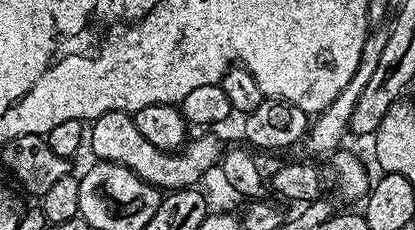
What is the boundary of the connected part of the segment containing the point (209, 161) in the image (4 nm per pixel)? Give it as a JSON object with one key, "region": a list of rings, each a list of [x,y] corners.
{"region":[[[106,112],[90,121],[89,148],[91,144],[91,152],[95,155],[96,161],[120,164],[133,170],[133,174],[137,174],[157,189],[174,190],[198,185],[198,180],[211,167],[214,169],[220,163],[221,147],[219,148],[218,138],[203,135],[207,134],[199,134],[196,140],[188,139],[182,148],[166,152],[153,146],[153,142],[149,142],[149,138],[145,138],[141,130],[137,130],[134,115],[125,112]]]}

